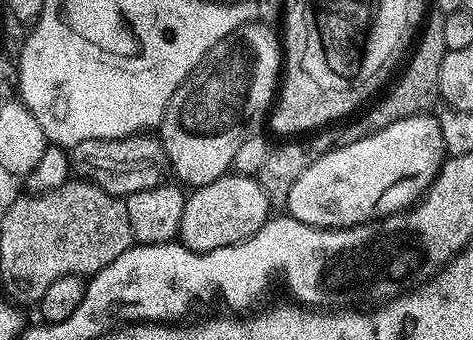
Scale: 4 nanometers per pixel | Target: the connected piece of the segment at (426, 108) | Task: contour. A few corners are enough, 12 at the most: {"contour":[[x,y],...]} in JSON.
{"contour":[[426,21],[401,79],[325,153],[438,105],[443,21]]}

